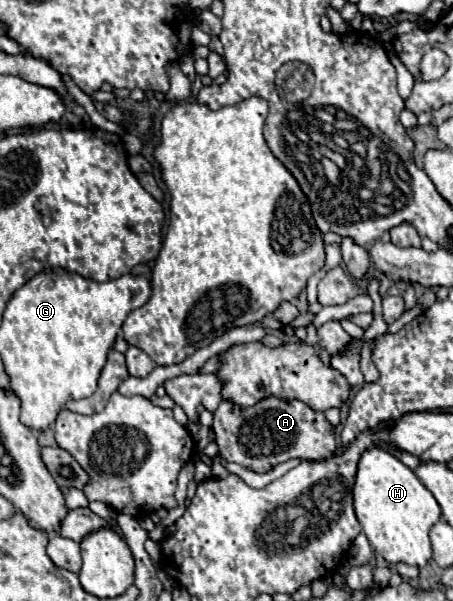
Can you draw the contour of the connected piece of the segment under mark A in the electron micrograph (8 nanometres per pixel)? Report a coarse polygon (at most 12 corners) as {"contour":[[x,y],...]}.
{"contour":[[268,397],[214,413],[220,457],[268,473],[336,449],[324,413]]}

